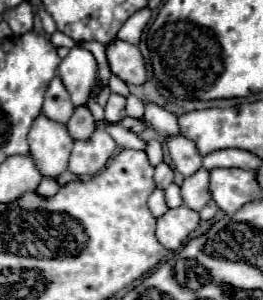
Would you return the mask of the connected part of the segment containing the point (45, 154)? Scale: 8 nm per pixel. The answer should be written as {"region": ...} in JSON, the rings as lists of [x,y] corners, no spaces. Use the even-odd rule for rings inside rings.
{"region":[[[41,115],[29,131],[29,147],[31,159],[37,165],[39,173],[43,177],[57,179],[67,169],[73,139],[69,139],[65,127]]]}

